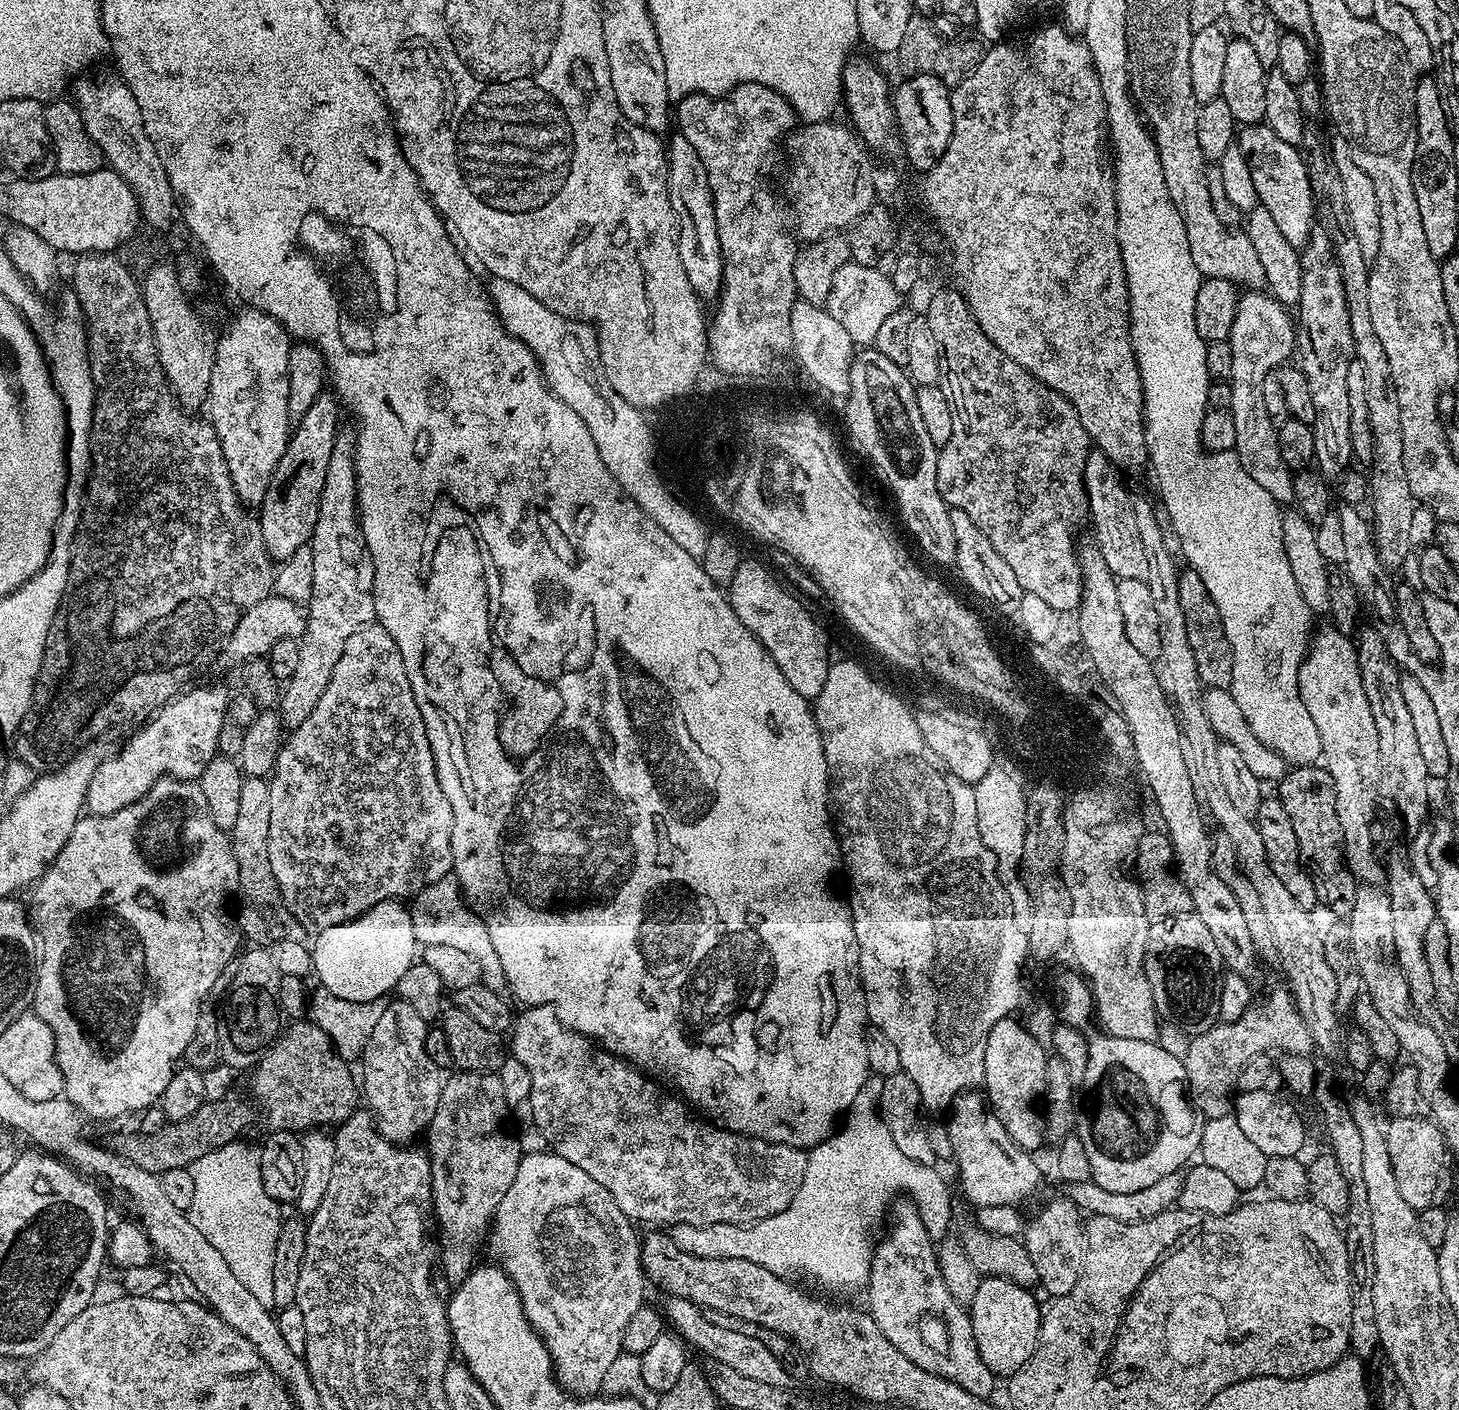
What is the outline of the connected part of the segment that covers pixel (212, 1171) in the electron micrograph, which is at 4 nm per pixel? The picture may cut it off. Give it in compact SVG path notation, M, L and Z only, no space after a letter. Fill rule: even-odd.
M244 1143L227 1144L195 1160L190 1169L194 1178L194 1202L186 1215L194 1226L198 1226L206 1242L210 1242L210 1246L214 1246L218 1254L222 1254L222 1258L230 1266L230 1270L234 1270L238 1282L242 1282L246 1290L257 1294L271 1294L274 1290L276 1243L282 1223L281 1205L272 1200L262 1186L259 1151Z

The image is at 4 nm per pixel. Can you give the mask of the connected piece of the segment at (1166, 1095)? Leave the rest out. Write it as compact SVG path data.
M1099 1035L1088 1040L1088 1060L1082 1069L1084 1077L1080 1084L1078 1080L1074 1134L1086 1149L1086 1158L1090 1158L1091 1183L1114 1194L1134 1194L1167 1176L1176 1176L1179 1168L1183 1169L1189 1163L1187 1160L1197 1155L1202 1120L1188 1095L1183 1060L1166 1054L1159 1043L1151 1040Z

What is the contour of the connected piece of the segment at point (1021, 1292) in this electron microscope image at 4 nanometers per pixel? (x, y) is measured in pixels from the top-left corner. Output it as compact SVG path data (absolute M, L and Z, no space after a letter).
M997 1276L983 1277L978 1286L978 1294L974 1294L974 1302L970 1305L974 1342L982 1362L986 1362L986 1366L997 1377L1011 1376L1023 1368L1034 1354L1040 1337L1042 1308L1036 1305L1032 1295L1029 1289Z

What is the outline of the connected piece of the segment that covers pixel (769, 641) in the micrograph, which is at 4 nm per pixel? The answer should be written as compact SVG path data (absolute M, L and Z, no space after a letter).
M749 558L740 561L733 580L726 585L727 603L732 605L732 613L738 614L740 625L746 626L746 630L755 634L760 645L770 654L770 658L774 658L778 670L782 670L786 682L790 682L790 686L794 686L794 690L798 690L798 694L802 694L805 700L812 702L818 694L822 694L822 686L826 686L826 674L830 667L828 640L824 637L819 622L804 609L804 600L799 595L796 596L791 596L776 581L775 574L762 561Z

